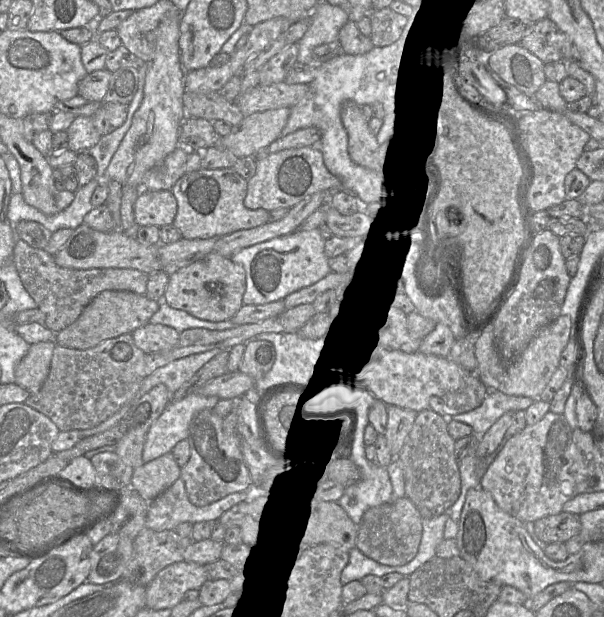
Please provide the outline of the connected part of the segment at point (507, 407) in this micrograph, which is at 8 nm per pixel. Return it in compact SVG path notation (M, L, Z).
M487 388L485 399L479 407L467 413L444 418L465 423L471 426L473 433L484 435L503 414L525 411L535 400L540 399L506 395L496 389Z

